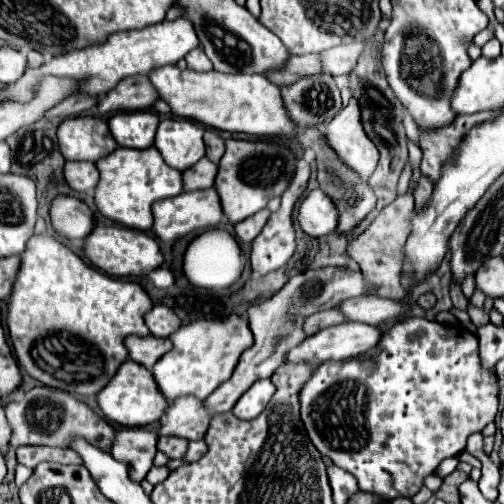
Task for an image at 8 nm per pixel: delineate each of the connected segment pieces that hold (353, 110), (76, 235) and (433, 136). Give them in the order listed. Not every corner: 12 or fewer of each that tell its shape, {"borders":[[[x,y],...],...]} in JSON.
{"borders":[[[354,98],[326,126],[326,144],[364,182],[378,150]],[[74,196],[54,200],[52,226],[70,240],[86,240],[92,210]],[[490,112],[456,116],[452,124],[418,130],[420,170],[432,182],[458,136]]]}

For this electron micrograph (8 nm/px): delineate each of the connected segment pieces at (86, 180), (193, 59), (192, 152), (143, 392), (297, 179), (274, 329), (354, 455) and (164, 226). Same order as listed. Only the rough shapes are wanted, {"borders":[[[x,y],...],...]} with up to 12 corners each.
{"borders":[[[66,162],[66,182],[76,192],[98,186],[96,164]],[[200,48],[186,54],[190,68],[206,72],[210,58]],[[168,118],[154,146],[184,172],[206,156],[200,124]],[[126,360],[96,394],[108,422],[152,424],[166,400],[150,370]],[[298,160],[280,210],[252,244],[250,264],[264,276],[296,252],[292,222],[310,164]],[[326,266],[292,276],[250,306],[254,344],[204,400],[228,412],[270,378],[306,316],[364,294],[360,272]],[[402,318],[320,364],[300,418],[362,492],[412,498],[498,410],[464,326]],[[214,188],[154,202],[160,240],[214,228],[224,220]]]}

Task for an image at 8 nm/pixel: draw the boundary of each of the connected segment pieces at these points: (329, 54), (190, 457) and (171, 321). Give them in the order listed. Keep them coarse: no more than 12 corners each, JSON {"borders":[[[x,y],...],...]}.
{"borders":[[[362,42],[320,52],[320,62],[332,76],[354,68]],[[196,440],[188,444],[186,464],[200,460],[206,454],[206,442]],[[164,304],[154,306],[144,322],[154,336],[166,338],[180,328],[180,318]]]}

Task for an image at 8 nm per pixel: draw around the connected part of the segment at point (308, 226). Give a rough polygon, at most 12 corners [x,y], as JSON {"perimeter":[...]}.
{"perimeter":[[316,188],[302,200],[298,222],[314,238],[338,228],[338,208]]}

